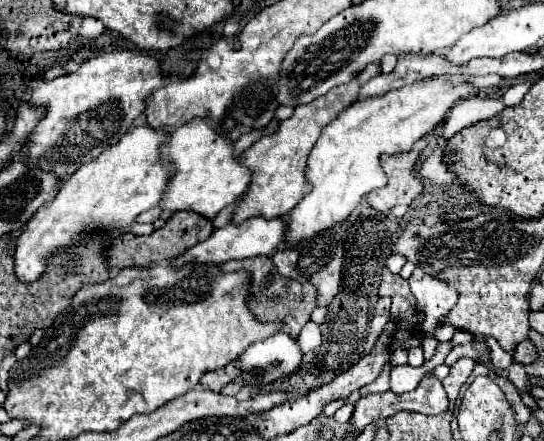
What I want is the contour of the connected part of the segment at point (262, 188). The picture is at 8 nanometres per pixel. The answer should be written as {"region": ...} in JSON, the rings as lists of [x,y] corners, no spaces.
{"region":[[[345,87],[331,89],[327,95],[295,107],[293,117],[279,123],[279,129],[271,135],[263,135],[259,141],[255,141],[239,159],[247,169],[251,169],[251,185],[247,193],[243,195],[243,201],[235,207],[231,223],[241,225],[249,217],[263,215],[265,219],[275,219],[281,215],[287,215],[311,189],[311,185],[305,179],[307,169],[307,157],[319,139],[319,133],[327,123],[331,123],[345,105],[351,105],[351,99],[345,103]]]}

